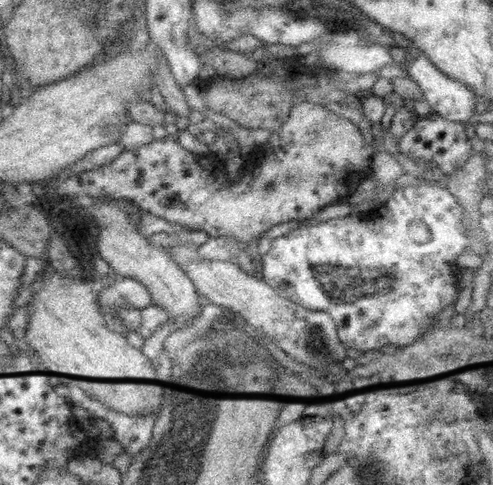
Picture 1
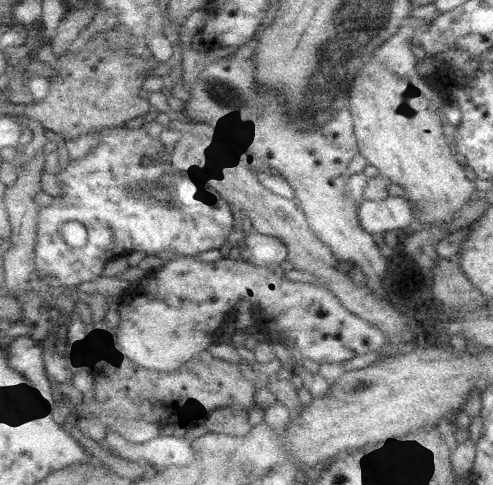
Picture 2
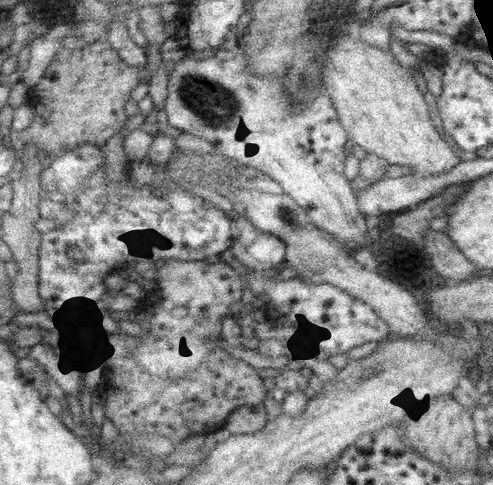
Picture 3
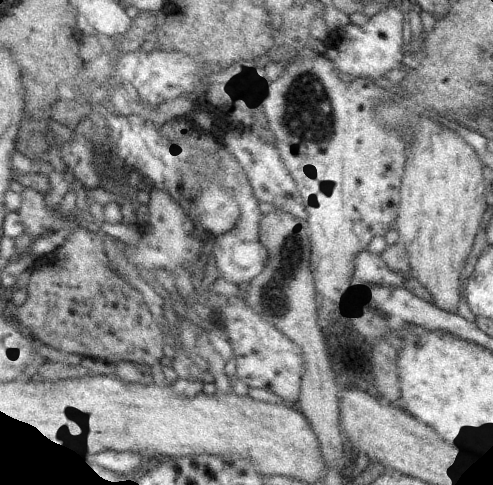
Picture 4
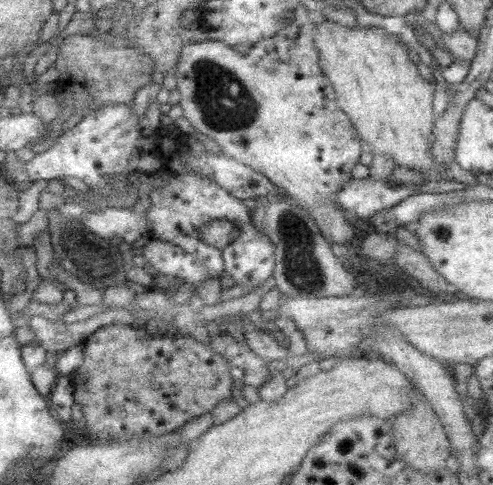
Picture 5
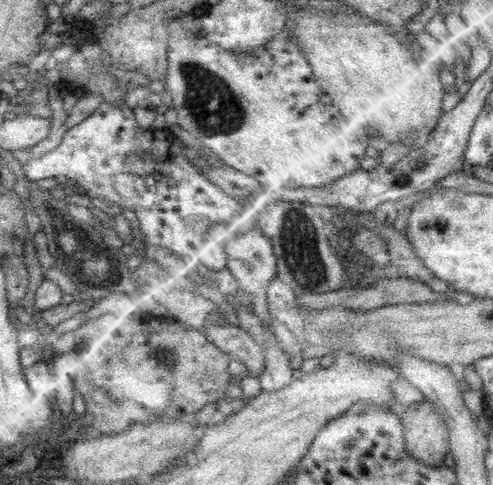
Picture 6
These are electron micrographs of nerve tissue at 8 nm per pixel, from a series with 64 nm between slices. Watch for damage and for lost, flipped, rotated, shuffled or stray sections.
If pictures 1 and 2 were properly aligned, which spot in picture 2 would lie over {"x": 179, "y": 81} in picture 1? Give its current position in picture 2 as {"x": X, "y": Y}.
{"x": 287, "y": 417}

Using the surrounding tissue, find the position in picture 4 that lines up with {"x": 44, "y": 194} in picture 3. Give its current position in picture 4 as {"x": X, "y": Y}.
{"x": 120, "y": 71}

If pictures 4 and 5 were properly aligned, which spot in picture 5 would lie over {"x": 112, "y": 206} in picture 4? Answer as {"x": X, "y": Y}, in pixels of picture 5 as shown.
{"x": 114, "y": 286}

